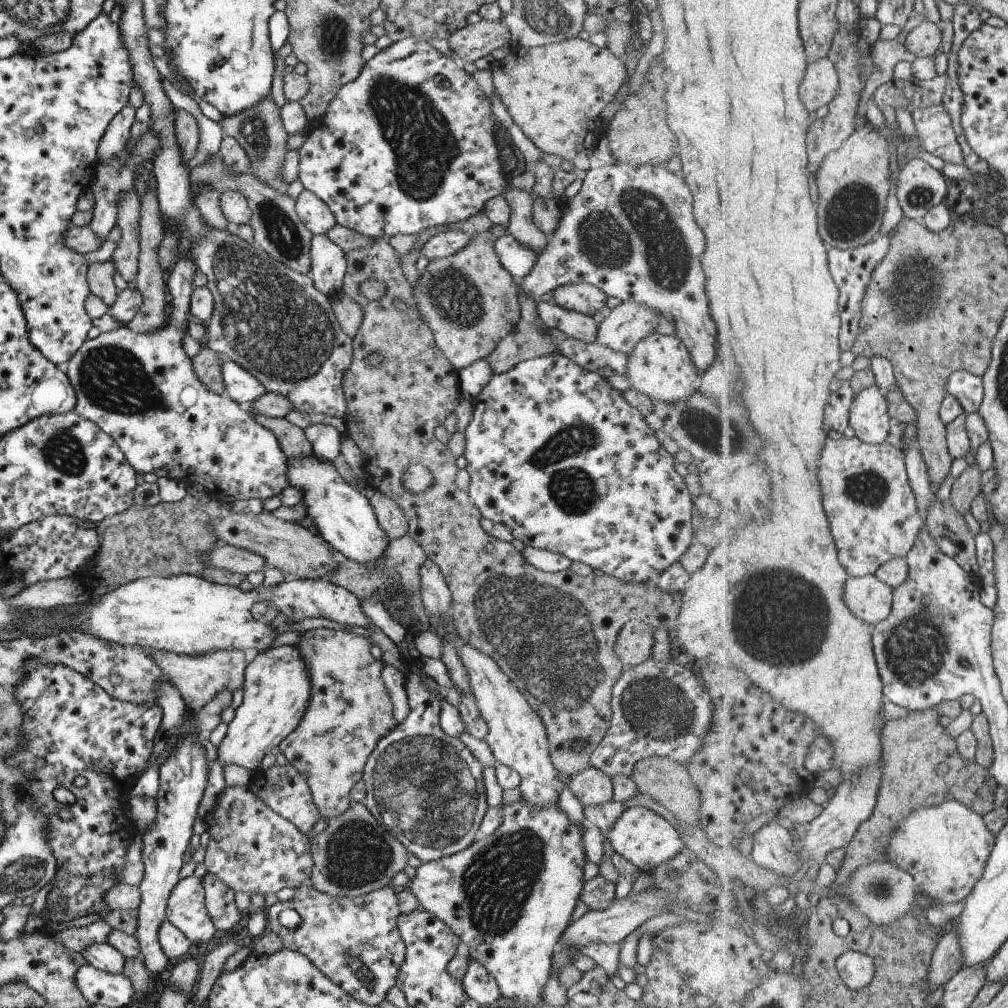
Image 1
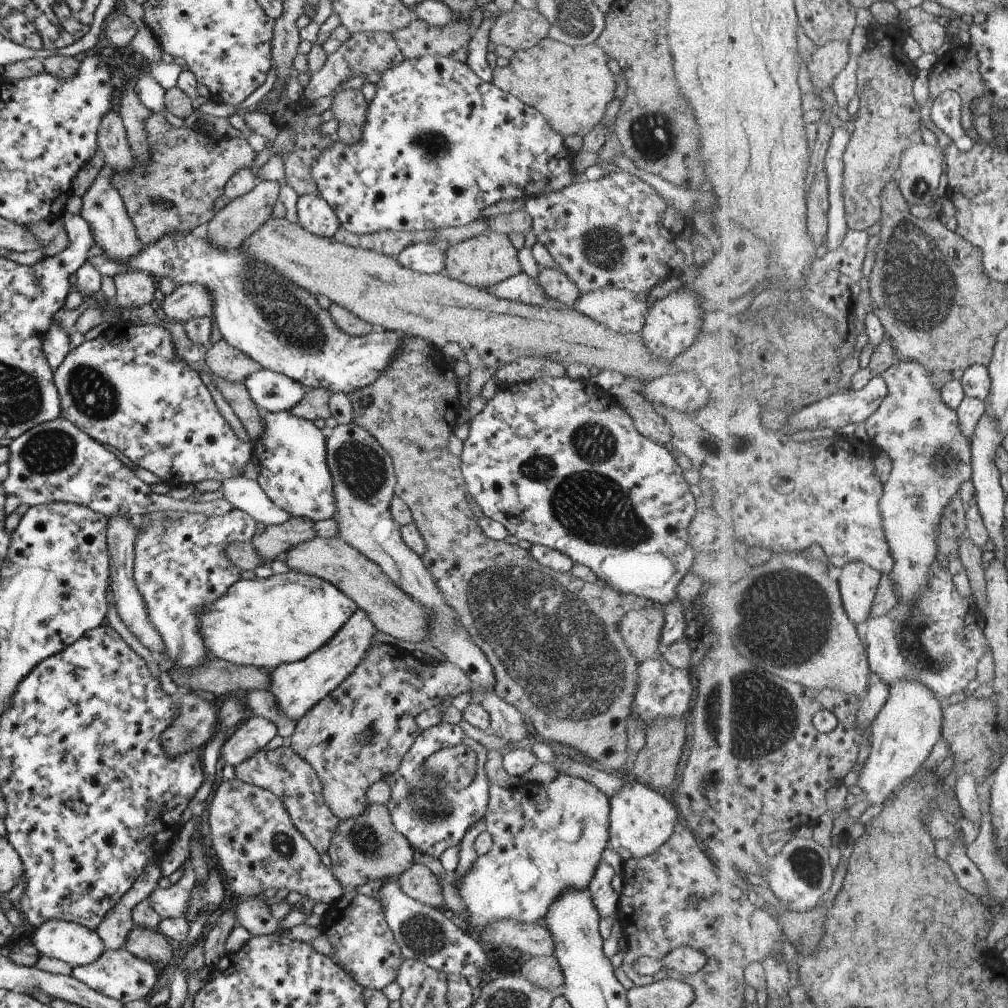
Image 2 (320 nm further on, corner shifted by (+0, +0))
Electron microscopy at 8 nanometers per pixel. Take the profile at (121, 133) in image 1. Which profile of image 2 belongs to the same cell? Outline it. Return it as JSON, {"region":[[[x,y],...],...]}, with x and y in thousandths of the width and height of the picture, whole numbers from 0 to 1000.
{"region":[[[105,164],[98,169],[88,188],[80,194],[81,204],[77,214],[88,222],[92,241],[102,248],[101,252],[104,252],[109,258],[124,260],[126,256],[136,254],[141,243],[134,234],[134,226],[132,226],[132,222],[125,212],[120,194],[110,183],[112,172],[113,170]]]}

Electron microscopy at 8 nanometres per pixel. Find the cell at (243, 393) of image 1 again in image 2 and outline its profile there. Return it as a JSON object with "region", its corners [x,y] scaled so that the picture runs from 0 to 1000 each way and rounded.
{"region":[[[260,364],[249,369],[241,381],[256,406],[270,410],[290,406],[301,395],[303,388],[286,373]]]}

